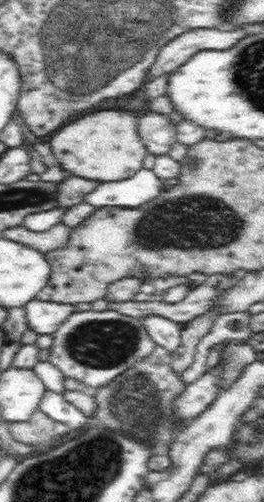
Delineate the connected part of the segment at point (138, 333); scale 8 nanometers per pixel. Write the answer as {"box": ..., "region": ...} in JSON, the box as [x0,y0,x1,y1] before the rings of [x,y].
{"box":[48,309,156,392],"region":[[[108,309],[72,313],[51,336],[53,343],[49,347],[48,360],[62,371],[65,378],[75,379],[89,392],[110,384],[110,380],[122,374],[136,360],[150,356],[156,345],[139,319]]]}

